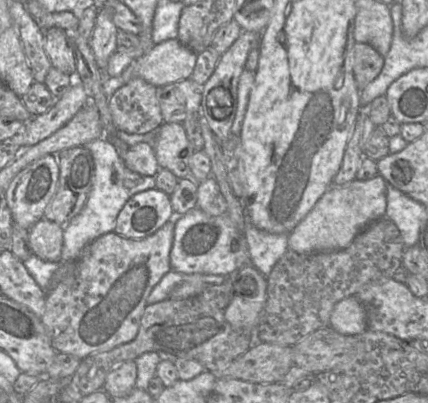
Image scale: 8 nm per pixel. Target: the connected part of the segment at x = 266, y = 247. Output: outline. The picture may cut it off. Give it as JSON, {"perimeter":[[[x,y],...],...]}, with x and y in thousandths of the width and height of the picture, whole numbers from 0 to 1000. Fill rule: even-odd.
{"perimeter":[[[572,521],[570,586],[579,605],[584,653],[626,687],[638,663],[673,620],[678,578],[638,581],[593,561]]]}

